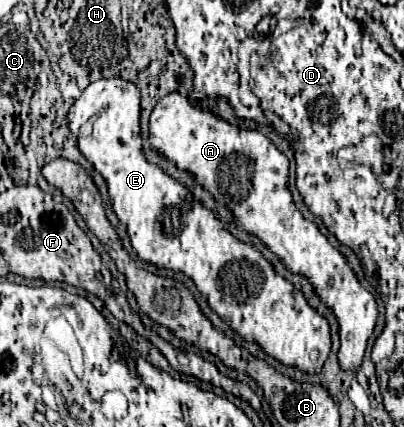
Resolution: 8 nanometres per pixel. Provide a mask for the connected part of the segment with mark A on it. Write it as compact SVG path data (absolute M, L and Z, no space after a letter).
M178 91L168 93L154 107L150 115L150 145L178 169L194 173L196 181L202 183L216 201L232 209L238 225L260 237L266 247L282 259L286 269L302 273L312 281L316 293L334 311L340 323L342 345L338 361L342 369L356 369L362 363L368 337L376 327L378 305L374 295L358 283L348 259L332 247L316 223L306 219L296 207L288 189L290 159L264 133L228 123Z

